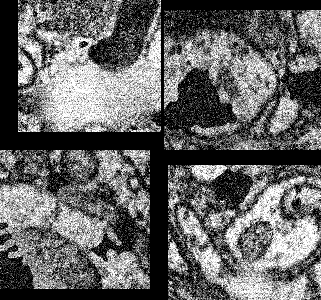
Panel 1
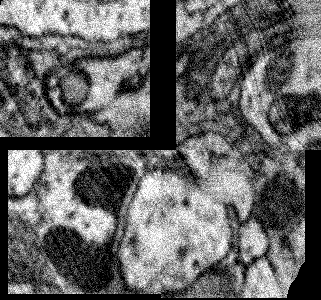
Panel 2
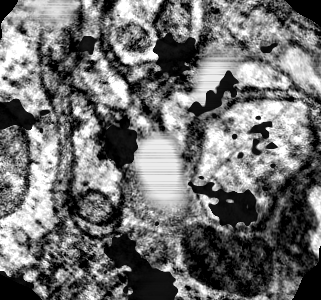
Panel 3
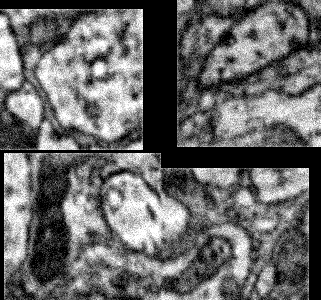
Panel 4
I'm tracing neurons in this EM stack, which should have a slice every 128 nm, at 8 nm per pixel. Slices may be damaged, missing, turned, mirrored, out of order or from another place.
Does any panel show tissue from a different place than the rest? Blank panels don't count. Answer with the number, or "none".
none

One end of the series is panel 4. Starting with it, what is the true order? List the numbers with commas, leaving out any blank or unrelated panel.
4, 2, 3, 1

